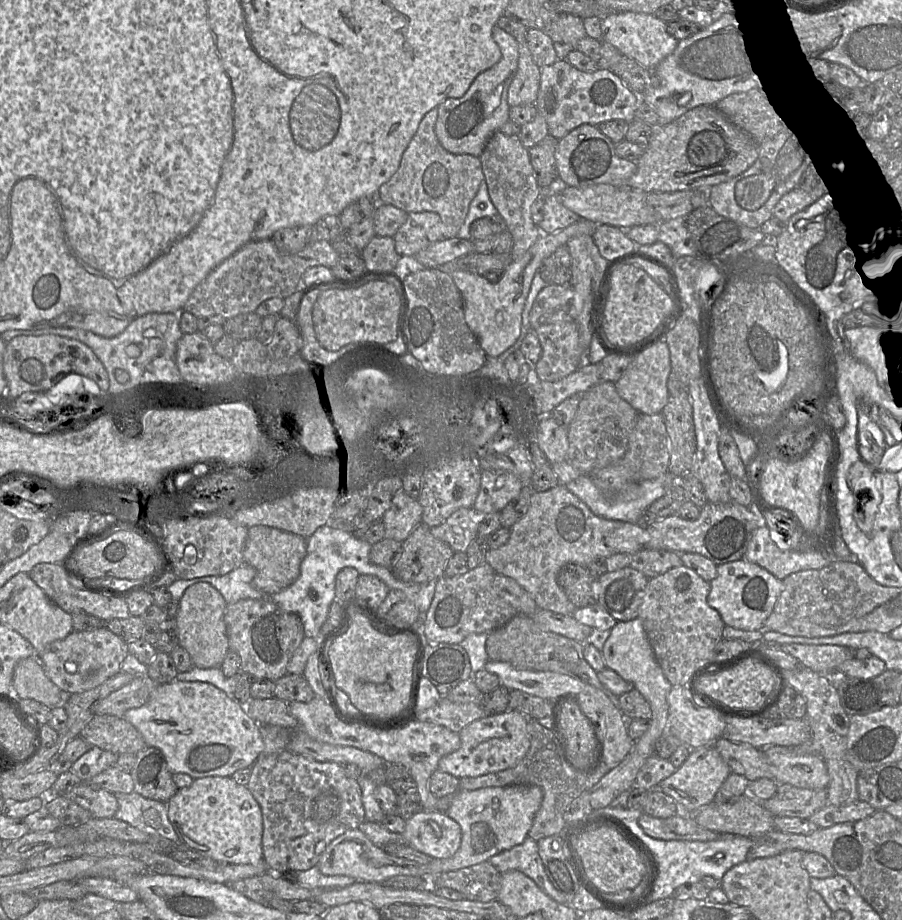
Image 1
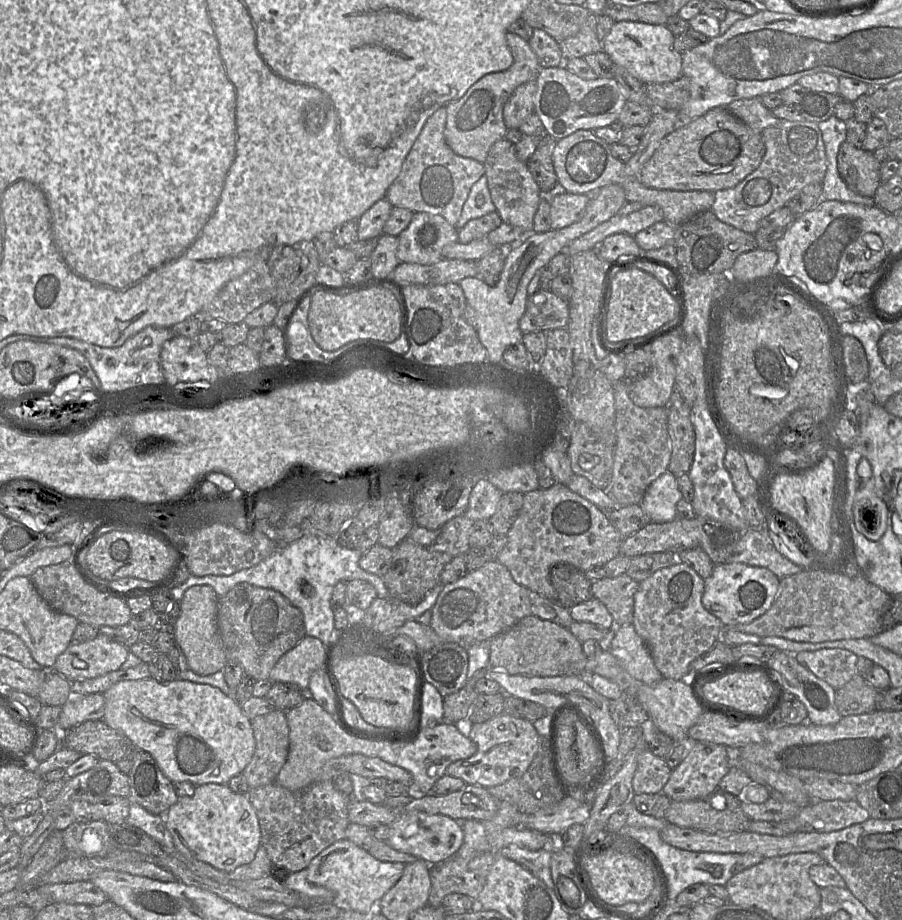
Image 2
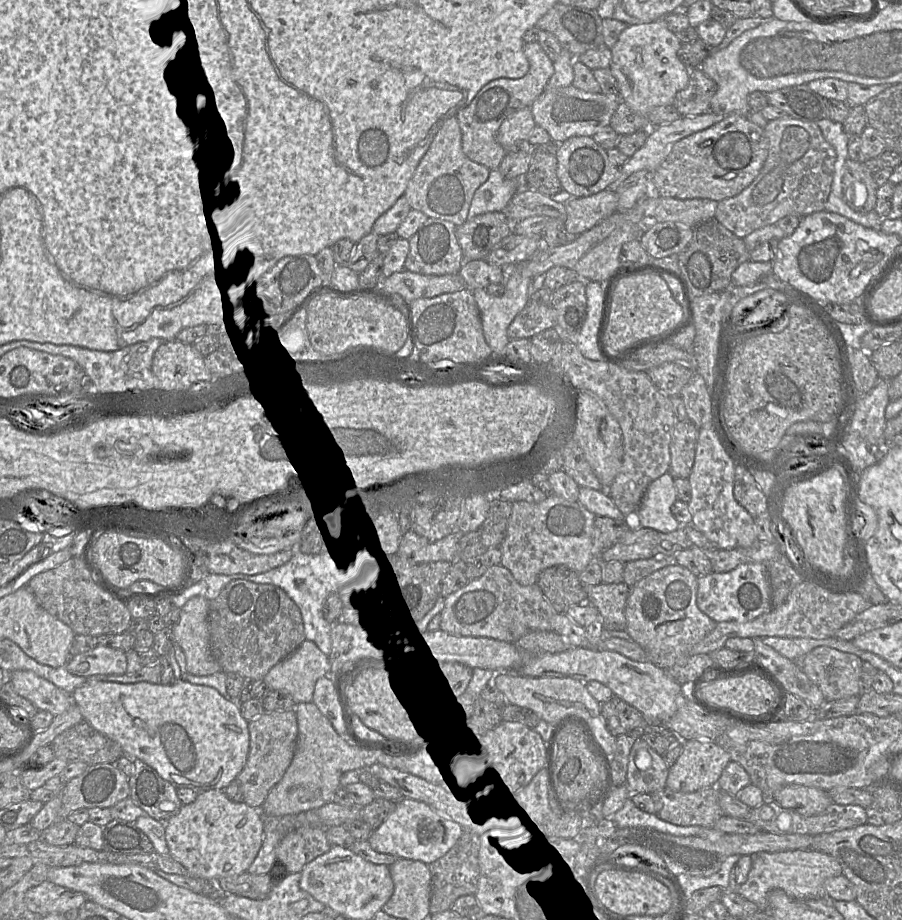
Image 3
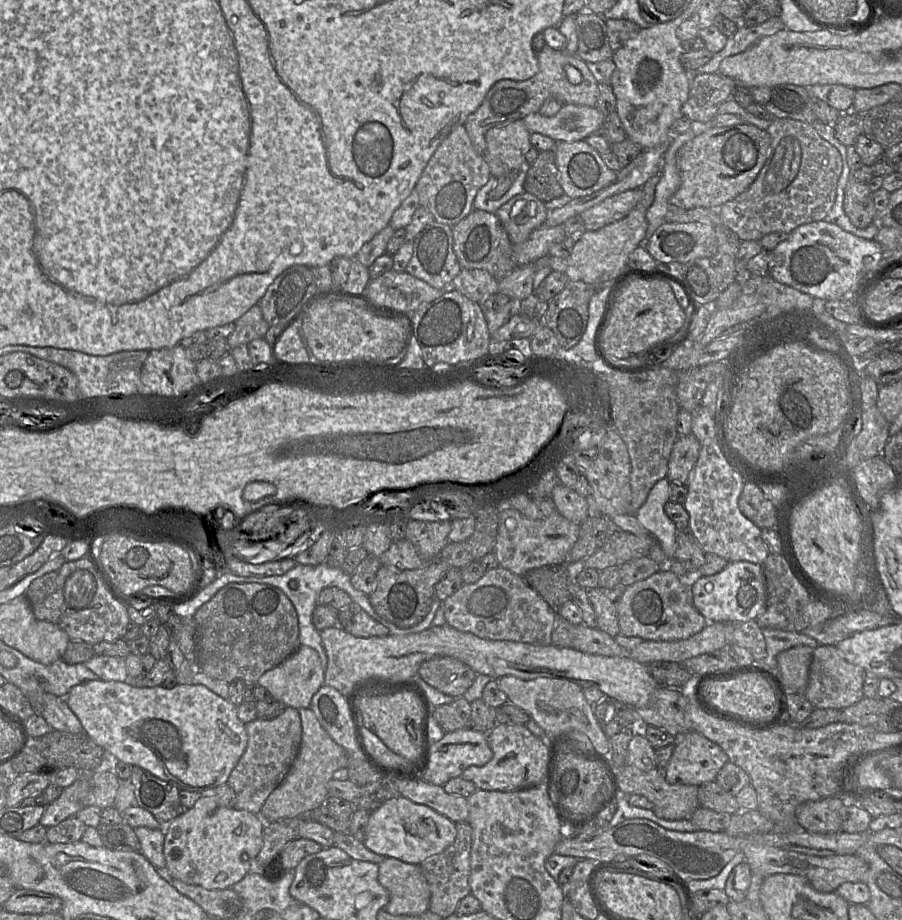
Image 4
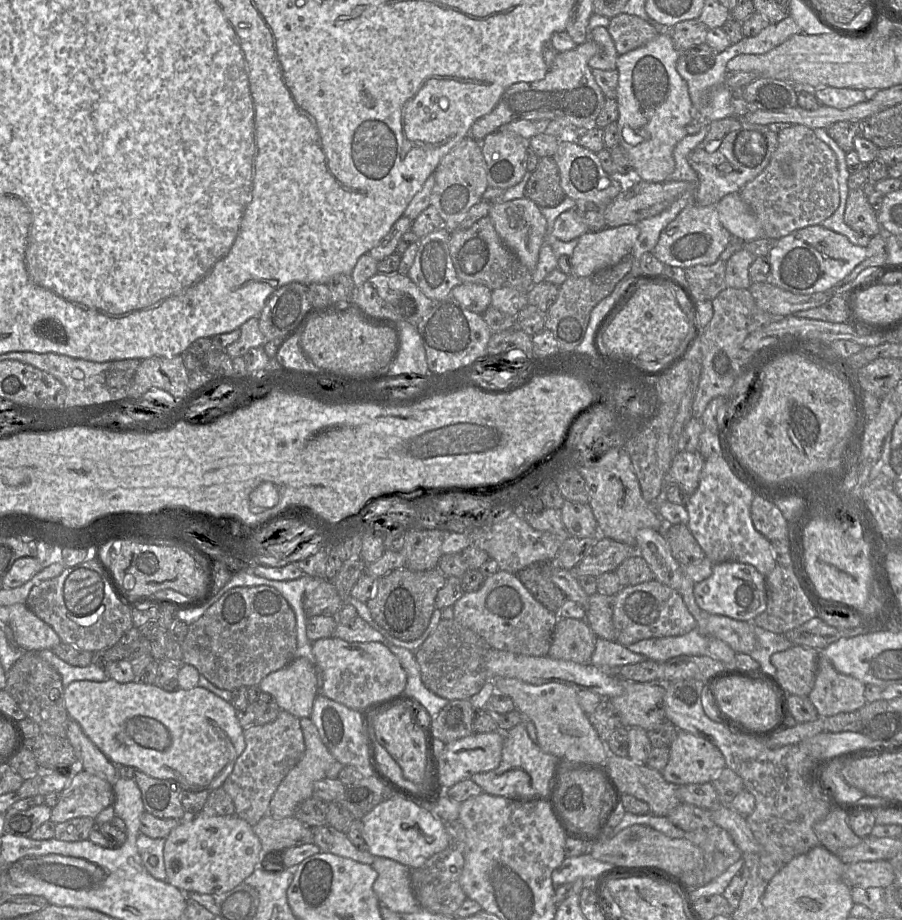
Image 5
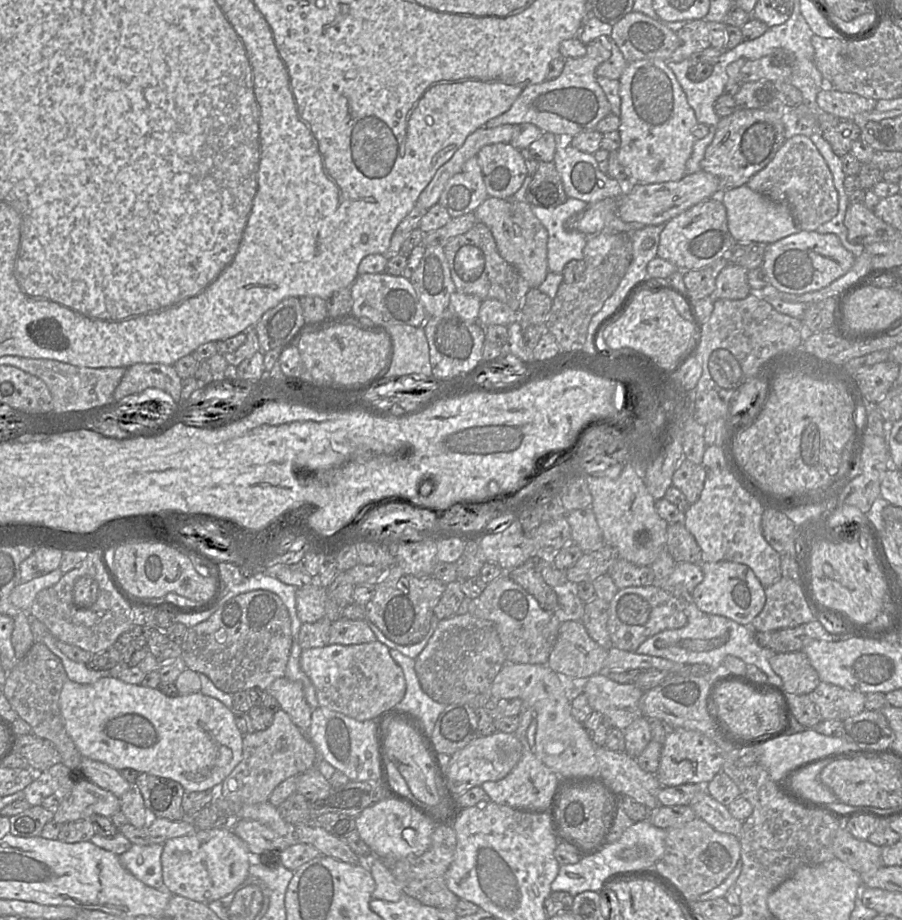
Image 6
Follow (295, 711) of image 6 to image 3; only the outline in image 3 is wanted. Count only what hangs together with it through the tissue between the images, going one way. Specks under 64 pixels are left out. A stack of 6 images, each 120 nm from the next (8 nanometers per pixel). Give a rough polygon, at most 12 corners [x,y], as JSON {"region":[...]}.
{"region":[[305,640],[274,665],[263,681],[311,702],[329,657]]}

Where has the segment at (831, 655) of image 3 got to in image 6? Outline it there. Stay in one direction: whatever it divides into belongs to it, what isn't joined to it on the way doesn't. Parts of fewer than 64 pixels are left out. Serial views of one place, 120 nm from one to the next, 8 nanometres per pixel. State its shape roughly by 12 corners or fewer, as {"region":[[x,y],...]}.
{"region":[[820,681],[809,694],[821,718],[845,720],[865,694]]}

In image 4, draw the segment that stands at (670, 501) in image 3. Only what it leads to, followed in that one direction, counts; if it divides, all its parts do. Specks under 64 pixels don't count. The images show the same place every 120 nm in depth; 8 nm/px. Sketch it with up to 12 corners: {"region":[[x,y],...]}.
{"region":[[667,477],[657,481],[635,515],[656,539],[671,570],[692,589],[692,574],[675,559],[678,528],[664,510]]}

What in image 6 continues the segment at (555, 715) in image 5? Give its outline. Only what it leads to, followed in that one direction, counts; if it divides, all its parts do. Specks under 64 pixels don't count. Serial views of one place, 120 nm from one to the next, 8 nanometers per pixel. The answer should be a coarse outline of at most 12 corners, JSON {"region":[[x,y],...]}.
{"region":[[505,662],[489,688],[535,712],[558,778],[598,773],[596,745],[547,664]]}

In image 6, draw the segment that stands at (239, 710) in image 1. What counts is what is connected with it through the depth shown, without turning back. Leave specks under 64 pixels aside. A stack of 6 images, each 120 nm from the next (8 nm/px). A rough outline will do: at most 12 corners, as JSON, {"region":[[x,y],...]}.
{"region":[[110,676],[67,679],[81,756],[221,784],[242,759],[233,710]]}

